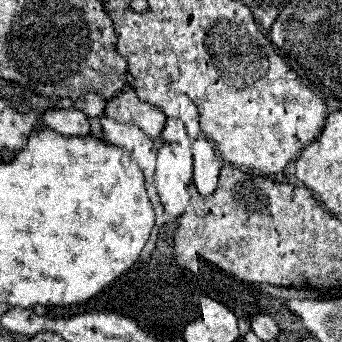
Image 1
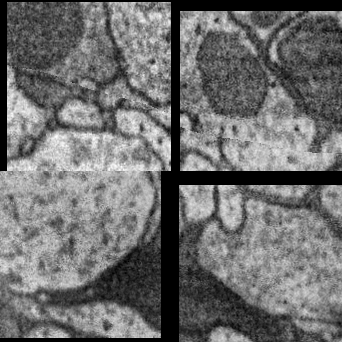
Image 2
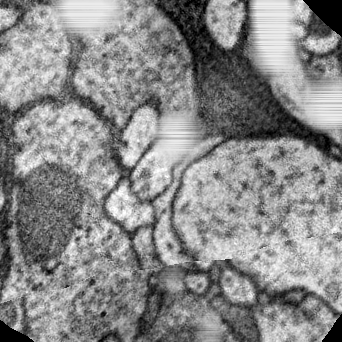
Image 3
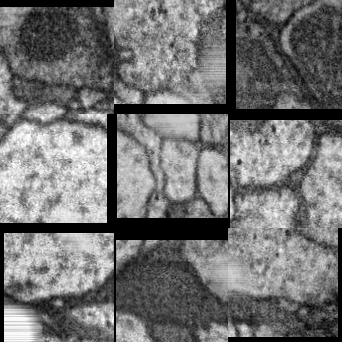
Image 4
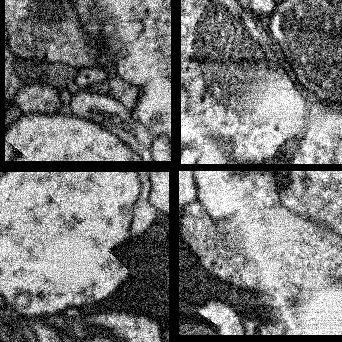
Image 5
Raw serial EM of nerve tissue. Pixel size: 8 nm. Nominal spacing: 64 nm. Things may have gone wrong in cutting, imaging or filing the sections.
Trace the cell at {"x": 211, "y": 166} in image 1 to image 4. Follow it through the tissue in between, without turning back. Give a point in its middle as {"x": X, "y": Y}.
{"x": 216, "y": 186}

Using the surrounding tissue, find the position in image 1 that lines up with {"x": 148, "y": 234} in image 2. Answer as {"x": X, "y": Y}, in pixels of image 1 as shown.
{"x": 147, "y": 247}

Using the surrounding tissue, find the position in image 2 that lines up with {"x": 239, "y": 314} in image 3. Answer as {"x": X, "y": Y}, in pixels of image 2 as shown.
{"x": 57, "y": 97}

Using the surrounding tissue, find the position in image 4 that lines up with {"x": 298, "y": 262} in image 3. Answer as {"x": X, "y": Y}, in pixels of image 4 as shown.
{"x": 16, "y": 163}

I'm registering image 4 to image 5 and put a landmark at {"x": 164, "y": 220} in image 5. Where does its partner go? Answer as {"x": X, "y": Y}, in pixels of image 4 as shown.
{"x": 176, "y": 213}

